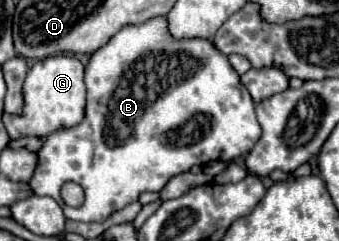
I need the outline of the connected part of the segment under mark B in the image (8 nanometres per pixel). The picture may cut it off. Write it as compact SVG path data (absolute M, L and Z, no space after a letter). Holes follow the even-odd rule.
M154 16L142 24L128 24L118 30L102 48L98 48L86 66L86 118L80 126L58 130L44 138L38 154L38 164L30 180L38 196L54 198L67 219L82 222L102 222L112 212L136 202L142 192L160 192L166 182L194 164L204 166L212 160L230 162L248 154L260 138L260 124L254 114L250 92L244 96L240 74L228 62L228 56L218 52L206 38L176 40L170 34L168 18ZM64 182L78 182L84 188L86 200L80 208L70 208L60 198Z

